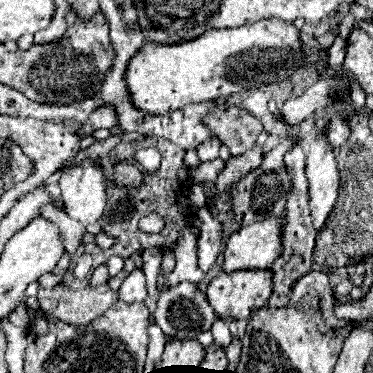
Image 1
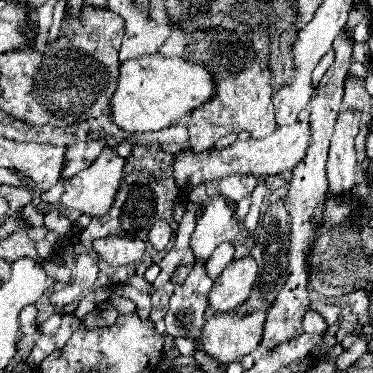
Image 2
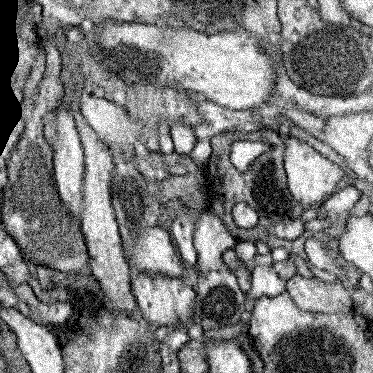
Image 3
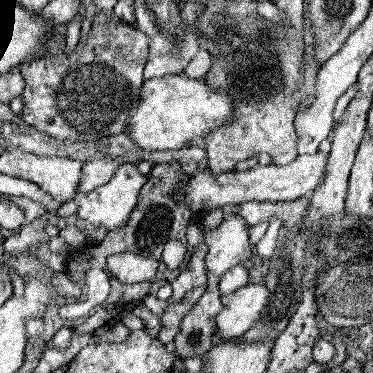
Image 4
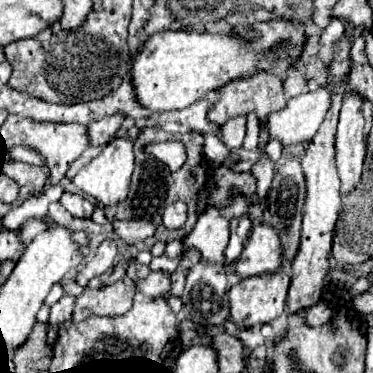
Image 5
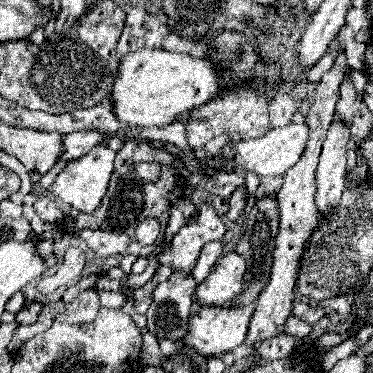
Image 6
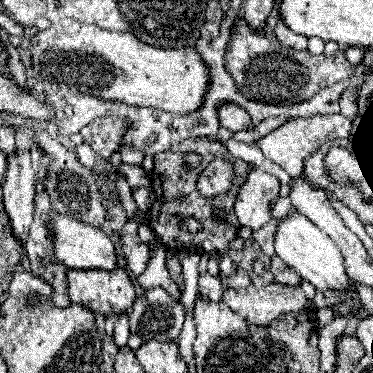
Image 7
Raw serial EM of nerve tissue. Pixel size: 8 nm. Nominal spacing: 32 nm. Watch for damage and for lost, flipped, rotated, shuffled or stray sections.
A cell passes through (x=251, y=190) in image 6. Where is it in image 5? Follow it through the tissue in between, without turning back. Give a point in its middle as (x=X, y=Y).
(x=274, y=148)

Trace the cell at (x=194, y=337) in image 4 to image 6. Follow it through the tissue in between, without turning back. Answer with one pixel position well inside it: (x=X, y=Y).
(x=169, y=317)

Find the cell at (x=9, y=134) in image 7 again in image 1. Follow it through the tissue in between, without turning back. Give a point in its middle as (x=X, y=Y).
(x=338, y=132)

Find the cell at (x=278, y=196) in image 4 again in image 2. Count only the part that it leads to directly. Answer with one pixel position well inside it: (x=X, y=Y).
(x=277, y=155)

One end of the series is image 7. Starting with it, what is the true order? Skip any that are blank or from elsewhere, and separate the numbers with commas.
7, 1, 3, 5, 6, 2, 4

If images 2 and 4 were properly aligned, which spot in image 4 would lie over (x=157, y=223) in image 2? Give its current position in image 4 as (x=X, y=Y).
(x=172, y=243)

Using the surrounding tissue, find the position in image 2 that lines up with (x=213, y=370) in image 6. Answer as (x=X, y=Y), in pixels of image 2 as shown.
(x=233, y=371)

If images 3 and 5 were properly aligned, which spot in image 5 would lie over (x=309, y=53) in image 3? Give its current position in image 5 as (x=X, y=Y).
(x=101, y=57)

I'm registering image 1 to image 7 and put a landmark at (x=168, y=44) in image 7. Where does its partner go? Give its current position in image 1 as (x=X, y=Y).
(x=171, y=42)

